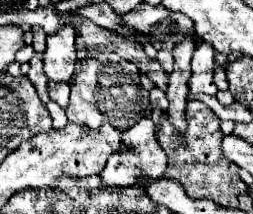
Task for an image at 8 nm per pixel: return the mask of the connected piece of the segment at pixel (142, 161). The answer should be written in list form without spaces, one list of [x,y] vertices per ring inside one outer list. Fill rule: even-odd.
[[[142,118],[132,128],[128,128],[124,132],[124,142],[128,142],[128,146],[132,146],[132,150],[136,150],[136,152],[128,152],[128,154],[116,152],[116,154],[112,154],[108,158],[102,174],[100,174],[100,180],[104,184],[108,184],[108,186],[138,186],[142,176],[148,176],[148,178],[154,178],[154,180],[162,178],[162,174],[166,170],[166,154],[156,140],[154,122],[150,118]]]

